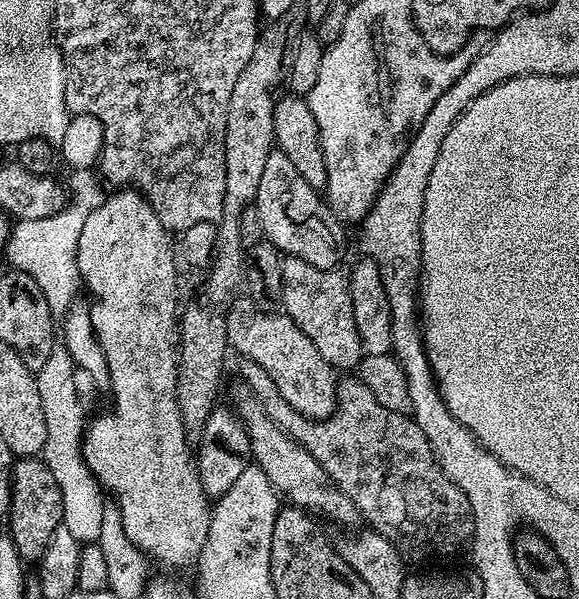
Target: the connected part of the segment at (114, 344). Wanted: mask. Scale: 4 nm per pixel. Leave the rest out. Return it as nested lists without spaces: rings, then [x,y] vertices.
[[[123,187],[118,191],[112,192],[115,193],[112,195],[104,196],[103,201],[99,206],[90,213],[90,215],[85,219],[85,227],[81,227],[81,239],[77,239],[77,267],[79,268],[79,280],[81,282],[82,288],[84,290],[88,289],[91,292],[91,297],[95,302],[90,302],[89,308],[91,311],[91,330],[95,333],[95,338],[99,340],[99,346],[103,349],[103,358],[107,364],[107,379],[109,382],[109,390],[111,389],[111,397],[115,400],[115,418],[112,421],[95,421],[90,422],[89,428],[83,434],[83,445],[82,453],[84,457],[84,463],[88,465],[89,471],[92,472],[96,480],[99,481],[102,488],[106,490],[108,494],[111,493],[115,496],[115,501],[113,501],[114,508],[119,511],[119,518],[123,520],[123,530],[125,535],[129,540],[131,540],[132,545],[139,550],[140,553],[146,555],[148,558],[151,557],[155,561],[160,561],[167,569],[183,569],[186,565],[194,566],[199,559],[199,553],[203,549],[203,544],[205,539],[209,535],[209,523],[211,522],[211,511],[212,506],[209,504],[209,498],[205,495],[205,491],[201,487],[201,479],[199,478],[199,471],[196,465],[196,462],[193,460],[193,449],[187,440],[187,432],[183,426],[183,420],[181,419],[181,411],[179,410],[179,404],[175,398],[175,388],[177,387],[177,375],[179,374],[179,350],[177,348],[181,338],[179,336],[179,326],[180,322],[177,320],[177,309],[175,313],[175,257],[177,261],[177,249],[171,246],[171,240],[173,240],[172,234],[168,229],[163,226],[161,219],[157,219],[157,211],[153,211],[153,207],[150,203],[147,202],[147,198],[139,192],[138,189],[134,187]]]

